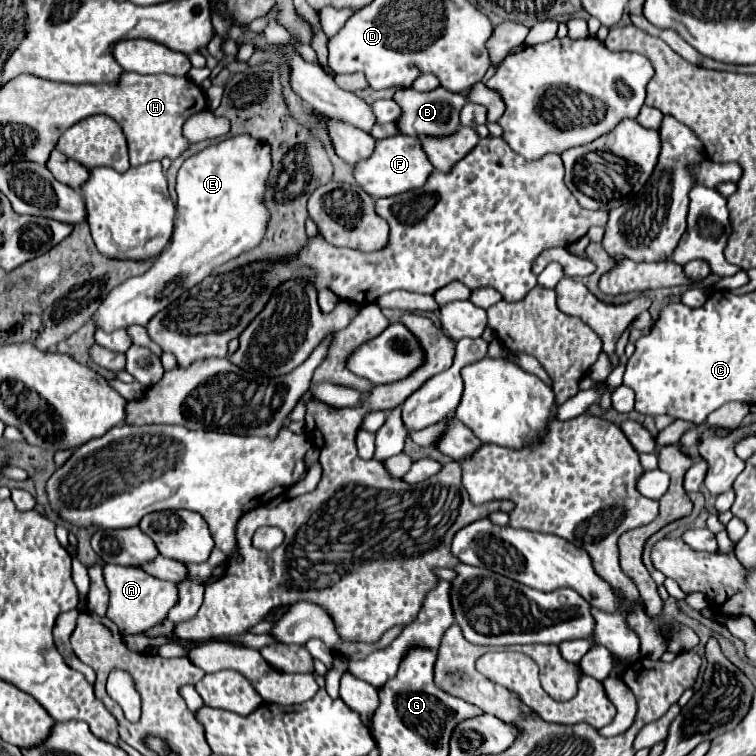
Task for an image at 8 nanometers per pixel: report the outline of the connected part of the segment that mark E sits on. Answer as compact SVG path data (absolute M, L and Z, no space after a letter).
M238 134L212 144L186 158L176 180L176 228L170 244L154 260L148 272L128 278L108 294L92 314L96 330L118 330L132 324L144 326L156 312L172 304L182 292L198 286L214 268L254 250L266 234L270 212L264 204L272 170L270 144Z

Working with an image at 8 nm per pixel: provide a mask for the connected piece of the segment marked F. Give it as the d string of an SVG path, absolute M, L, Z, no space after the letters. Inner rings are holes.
M396 134L390 138L378 140L374 154L368 160L358 162L354 168L354 176L356 176L358 184L374 198L396 196L396 194L408 192L408 190L422 188L428 182L428 178L432 176L432 172L434 172L434 166L428 160L420 142L406 134Z

